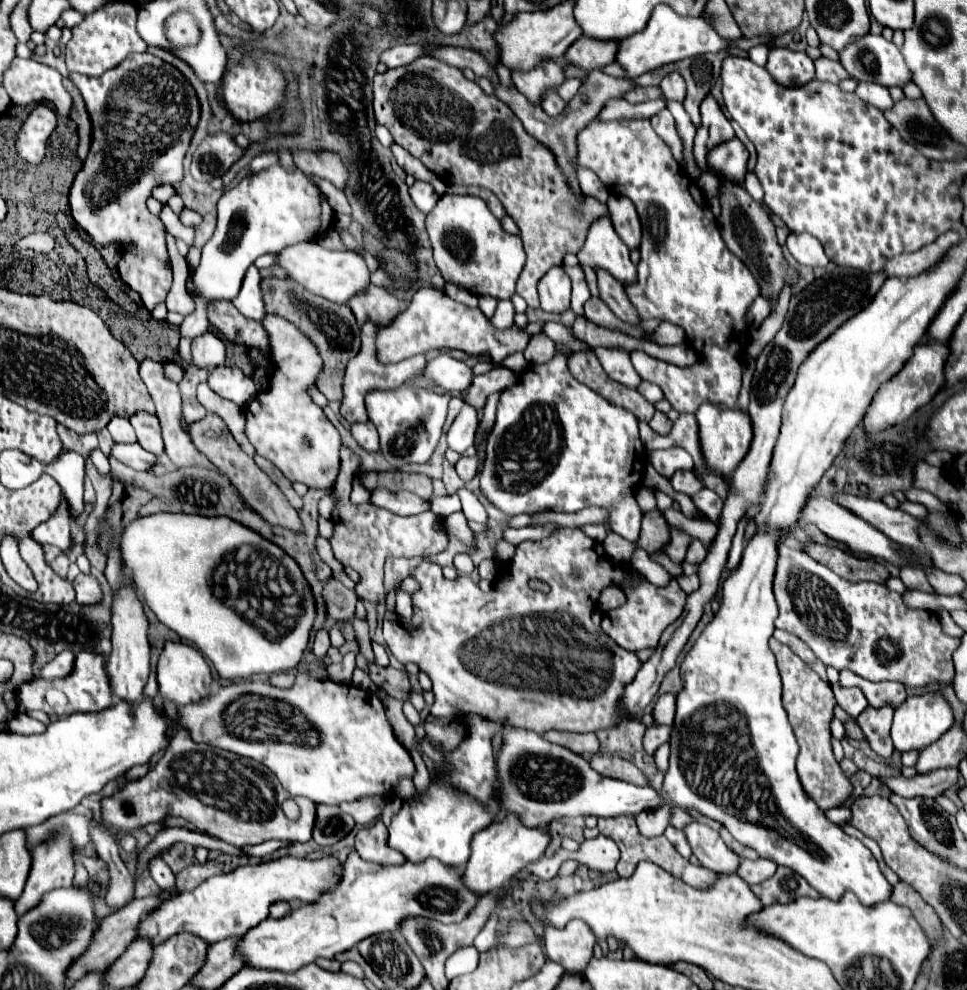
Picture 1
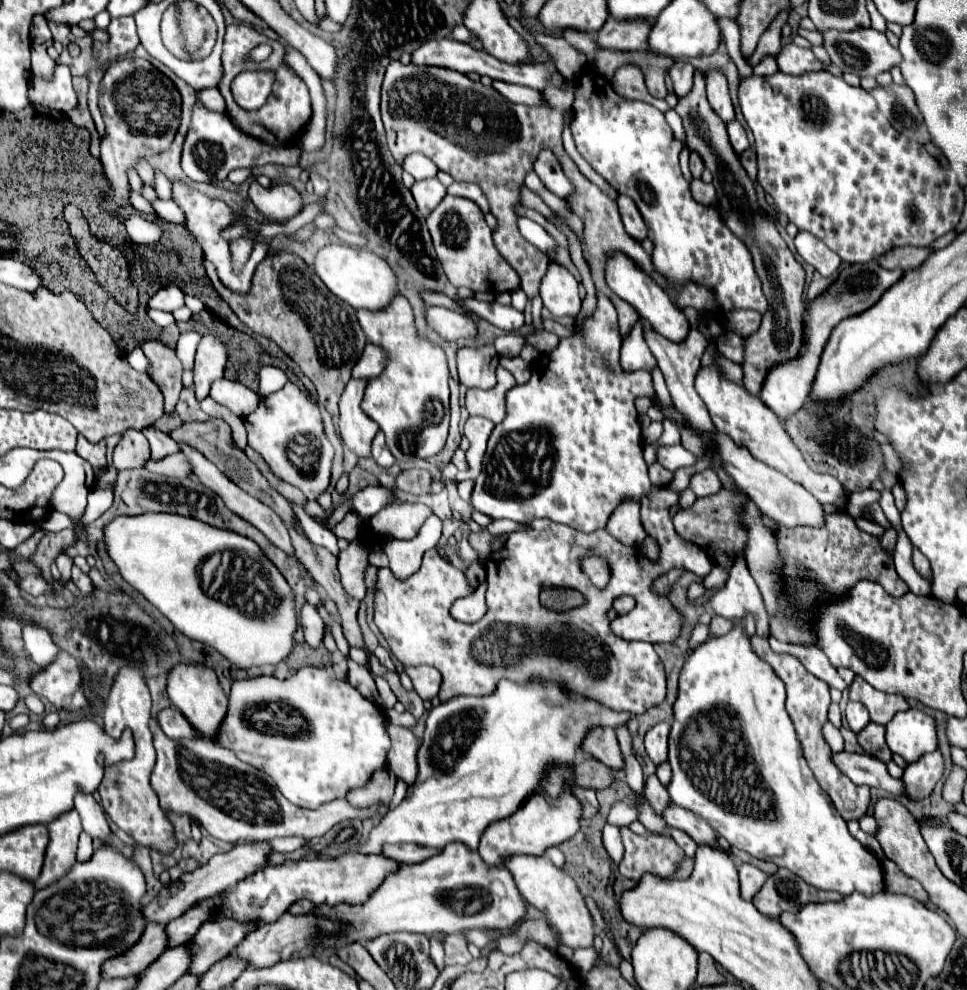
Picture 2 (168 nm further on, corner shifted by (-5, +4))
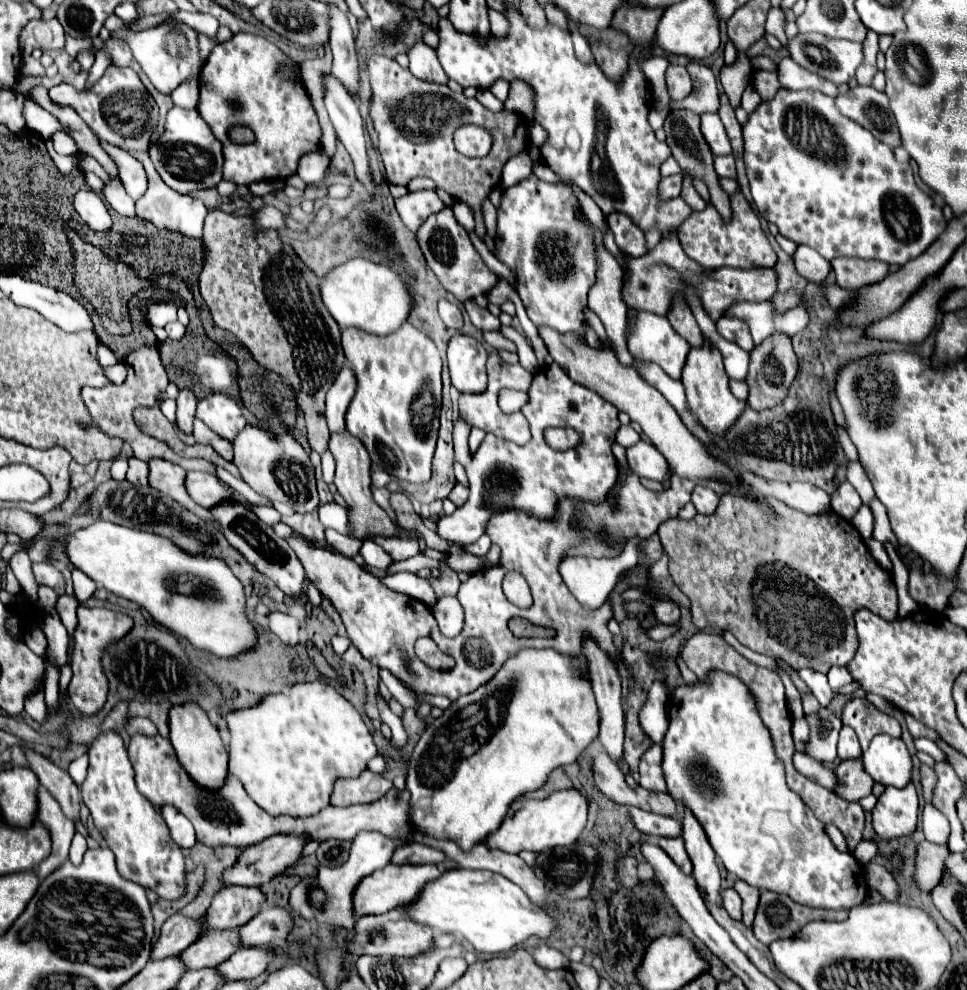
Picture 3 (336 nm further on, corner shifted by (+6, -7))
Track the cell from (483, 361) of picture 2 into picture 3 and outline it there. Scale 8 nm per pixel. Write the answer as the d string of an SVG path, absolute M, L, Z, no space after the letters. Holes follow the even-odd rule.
M455 334L447 348L447 362L451 372L451 384L459 392L477 394L487 388L487 350L471 336Z

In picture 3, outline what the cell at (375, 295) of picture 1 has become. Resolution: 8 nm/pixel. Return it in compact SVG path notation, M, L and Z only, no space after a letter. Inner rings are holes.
M405 322L397 332L389 336L377 336L361 332L357 328L345 328L343 352L349 368L355 374L357 390L345 414L345 426L351 436L361 440L371 456L371 462L399 480L413 484L425 484L431 478L431 460L439 430L441 412L441 356L435 342Z

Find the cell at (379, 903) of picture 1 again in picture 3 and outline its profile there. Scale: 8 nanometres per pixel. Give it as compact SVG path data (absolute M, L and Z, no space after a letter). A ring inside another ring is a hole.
M463 868L449 870L427 884L423 896L407 910L413 920L425 922L439 932L451 932L455 938L469 942L477 952L485 954L509 952L529 936L547 940L557 928L557 922L543 908L535 906L521 888L501 874Z

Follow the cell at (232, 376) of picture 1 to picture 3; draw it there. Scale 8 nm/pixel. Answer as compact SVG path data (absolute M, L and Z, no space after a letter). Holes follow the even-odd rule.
M213 394L211 398L201 400L197 404L197 418L225 440L233 440L247 424L241 408L223 394Z

